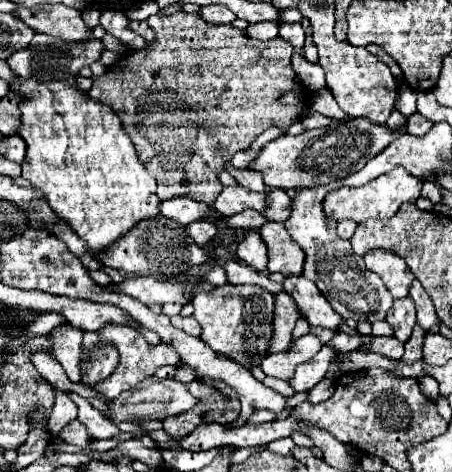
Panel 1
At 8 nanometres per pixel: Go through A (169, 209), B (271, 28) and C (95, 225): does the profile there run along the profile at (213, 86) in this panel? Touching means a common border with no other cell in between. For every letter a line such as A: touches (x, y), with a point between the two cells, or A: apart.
A: touches (189, 198)
B: touches (259, 39)
C: touches (141, 161)

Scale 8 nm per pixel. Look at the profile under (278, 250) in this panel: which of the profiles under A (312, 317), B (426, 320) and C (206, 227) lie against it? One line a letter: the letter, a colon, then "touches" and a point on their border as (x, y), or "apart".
A: touches (293, 274)
B: apart
C: apart

